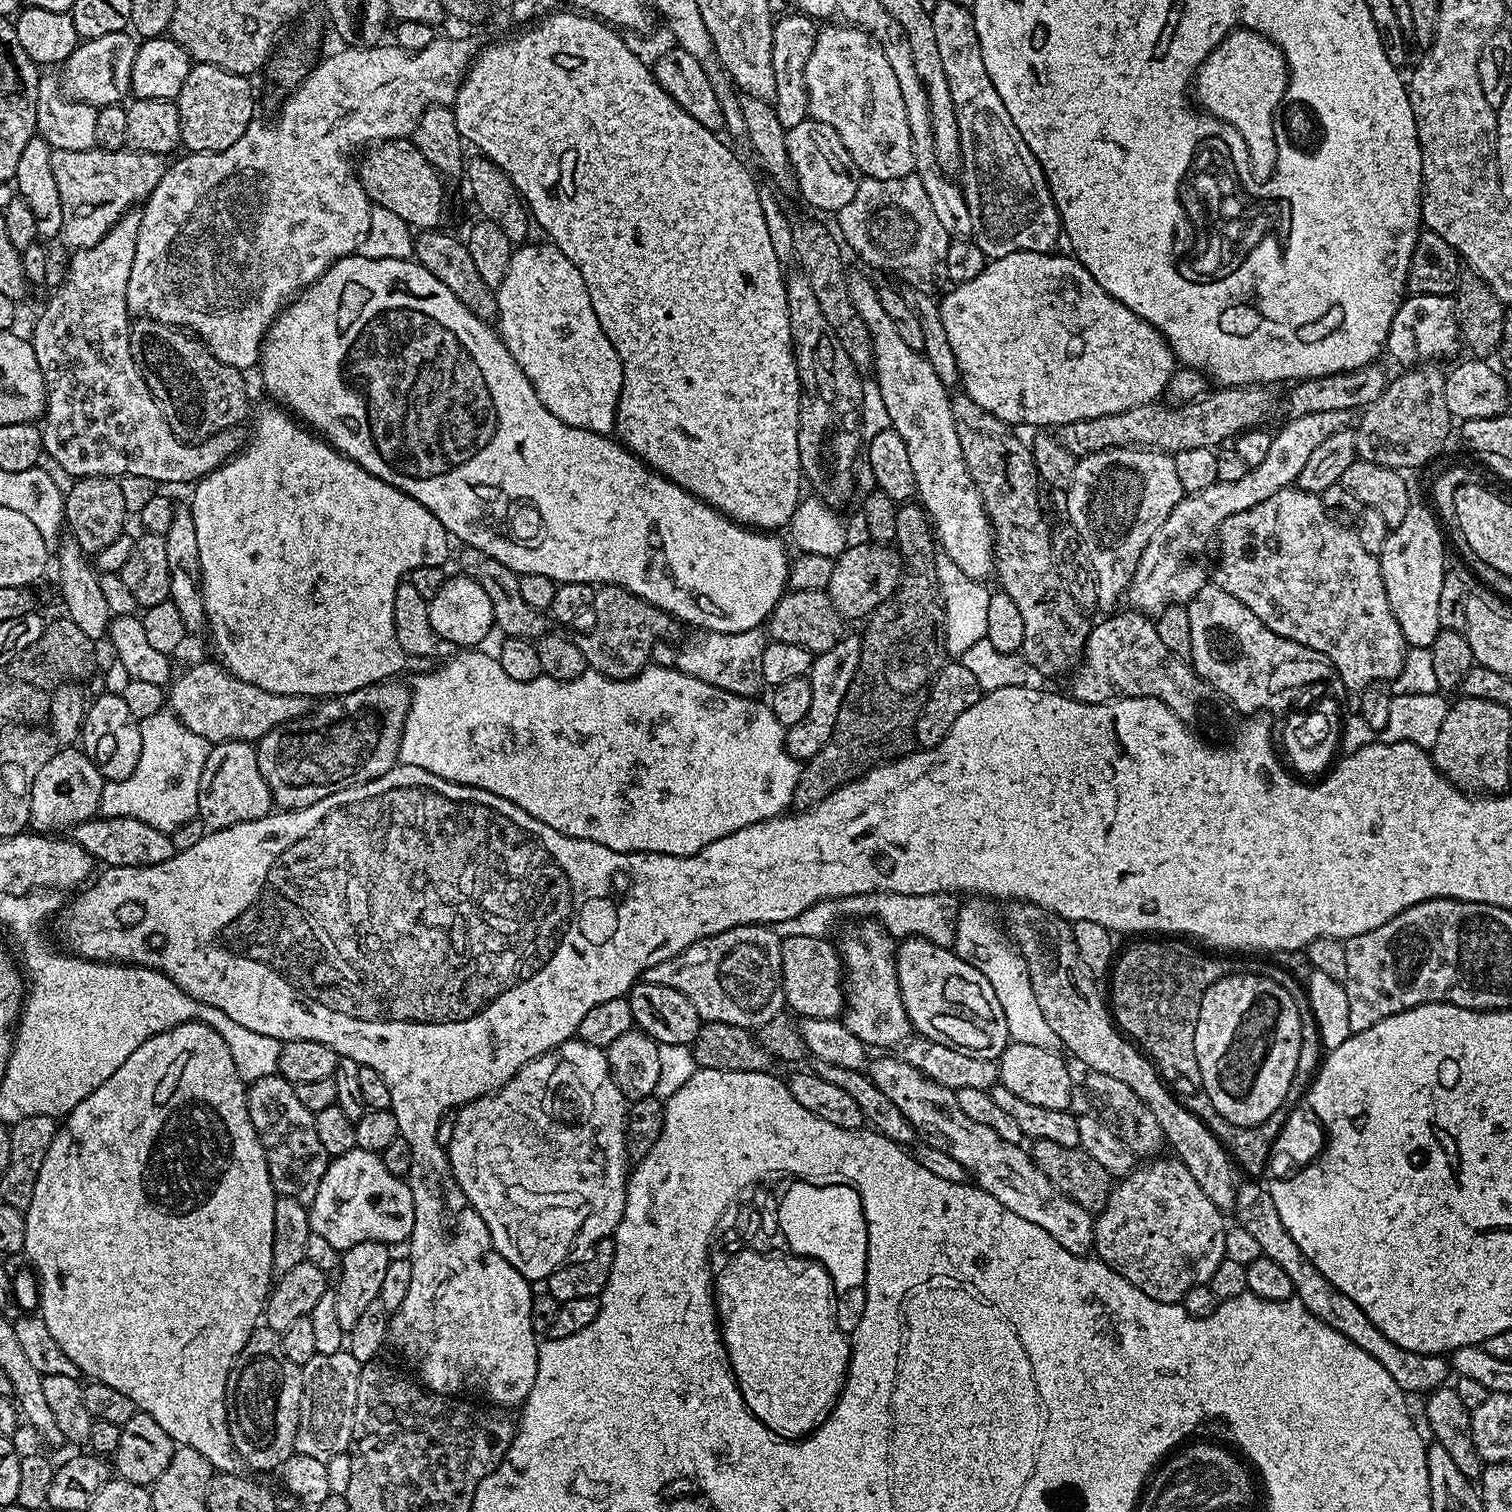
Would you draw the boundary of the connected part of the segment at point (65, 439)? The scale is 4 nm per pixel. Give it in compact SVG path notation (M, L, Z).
M133 210L127 212L101 240L94 242L94 246L75 249L64 272L64 281L57 286L56 293L49 298L32 328L30 339L48 391L48 406L42 417L44 451L47 459L52 459L68 478L137 475L155 480L160 486L192 486L241 451L246 443L246 432L237 426L223 428L205 440L180 440L174 430L170 430L170 422L166 422L159 402L146 386L130 350L130 313L126 298L134 250L138 250L139 229L140 212Z

